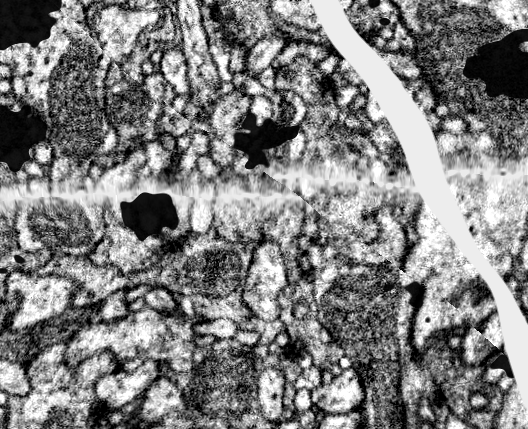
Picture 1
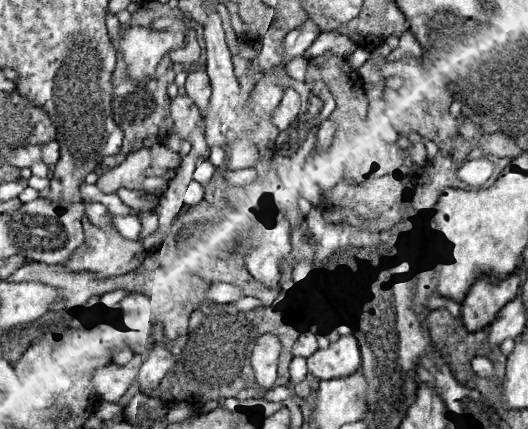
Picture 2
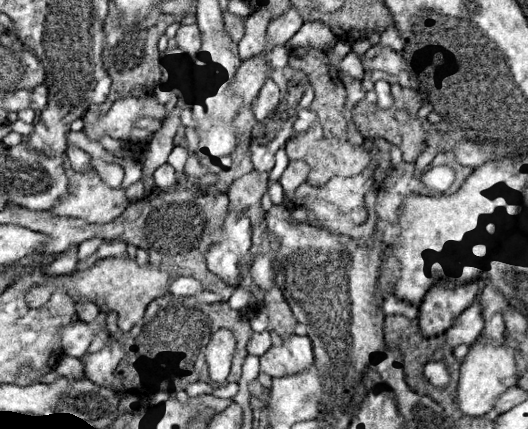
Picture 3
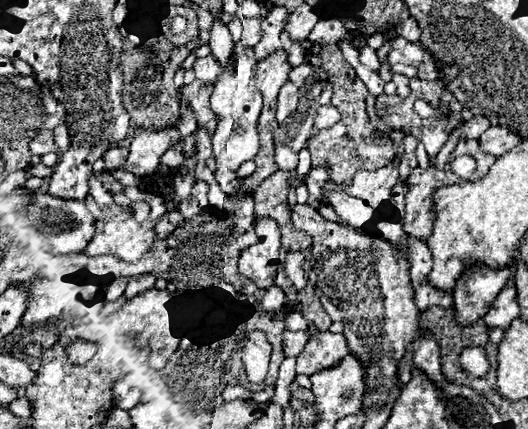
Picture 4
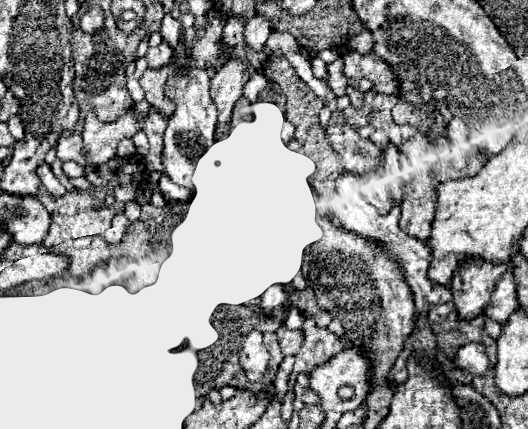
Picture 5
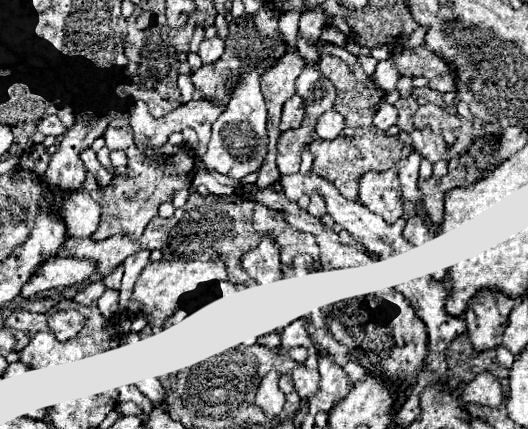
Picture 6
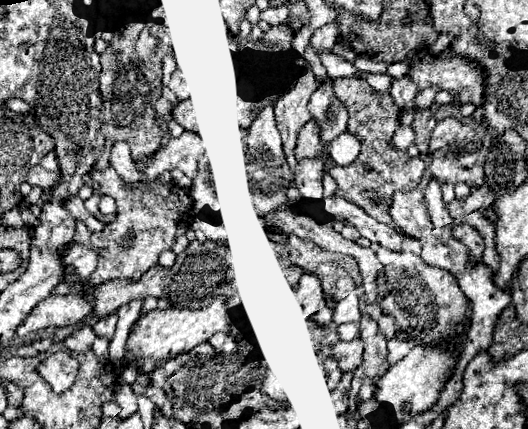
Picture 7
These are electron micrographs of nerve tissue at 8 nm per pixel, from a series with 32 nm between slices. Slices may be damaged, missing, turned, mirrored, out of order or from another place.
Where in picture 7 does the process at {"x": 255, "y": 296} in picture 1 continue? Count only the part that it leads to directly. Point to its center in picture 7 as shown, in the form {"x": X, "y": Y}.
{"x": 307, "y": 298}

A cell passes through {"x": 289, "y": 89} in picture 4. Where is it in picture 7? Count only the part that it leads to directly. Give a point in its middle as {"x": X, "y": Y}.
{"x": 309, "y": 145}

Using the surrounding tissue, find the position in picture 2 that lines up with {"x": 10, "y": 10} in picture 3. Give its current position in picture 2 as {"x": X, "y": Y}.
{"x": 19, "y": 67}

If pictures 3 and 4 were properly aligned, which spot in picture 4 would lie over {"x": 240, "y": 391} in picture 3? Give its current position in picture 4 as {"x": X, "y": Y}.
{"x": 279, "y": 392}

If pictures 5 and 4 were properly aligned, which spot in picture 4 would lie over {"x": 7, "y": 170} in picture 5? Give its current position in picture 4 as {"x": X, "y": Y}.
{"x": 54, "y": 179}

